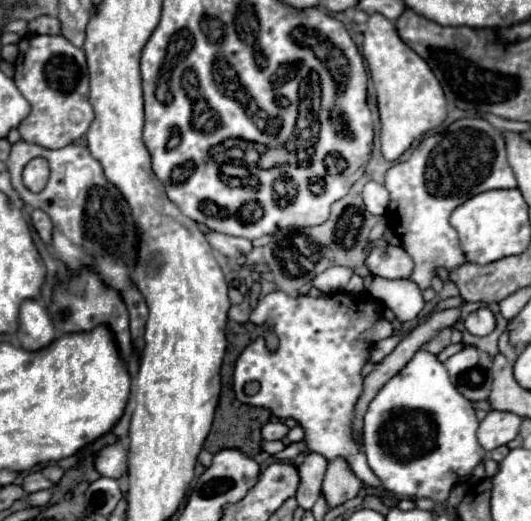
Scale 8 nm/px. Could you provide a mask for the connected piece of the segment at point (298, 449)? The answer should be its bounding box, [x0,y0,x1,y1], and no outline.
[274,441,306,460]

